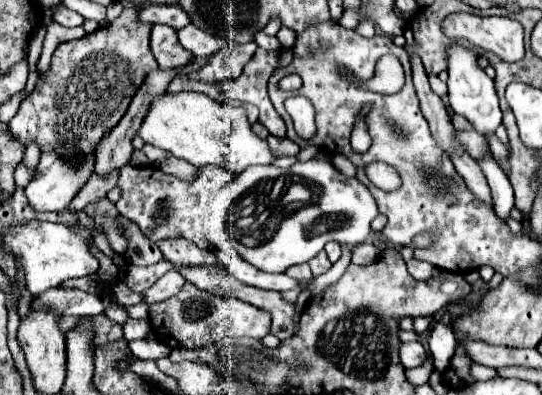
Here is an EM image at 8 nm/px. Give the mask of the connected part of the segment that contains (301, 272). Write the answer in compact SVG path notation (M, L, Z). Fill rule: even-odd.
M302 263L302 265L294 265L290 267L290 271L286 271L290 277L294 277L296 281L302 281L302 279L312 279L312 273L310 273L310 267L308 263Z

